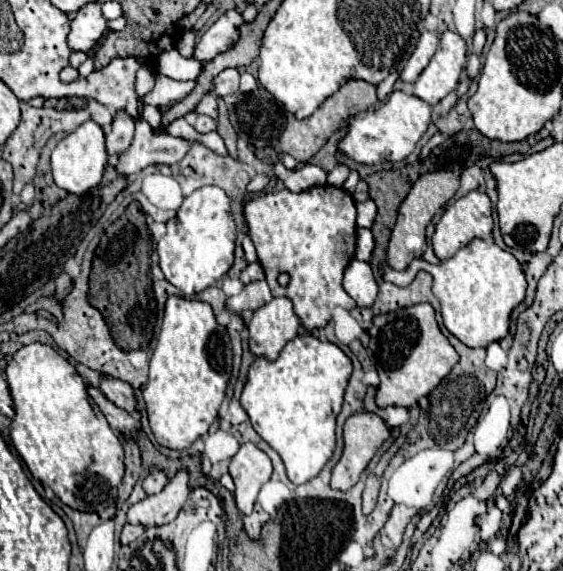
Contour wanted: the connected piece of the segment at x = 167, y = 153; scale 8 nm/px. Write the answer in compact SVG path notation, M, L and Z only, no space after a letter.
M141 98L138 102L140 118L135 126L135 138L129 150L113 160L117 174L123 178L131 178L151 164L175 164L185 156L185 150L191 146L191 142L183 138L155 134L153 128L143 120L144 102Z

